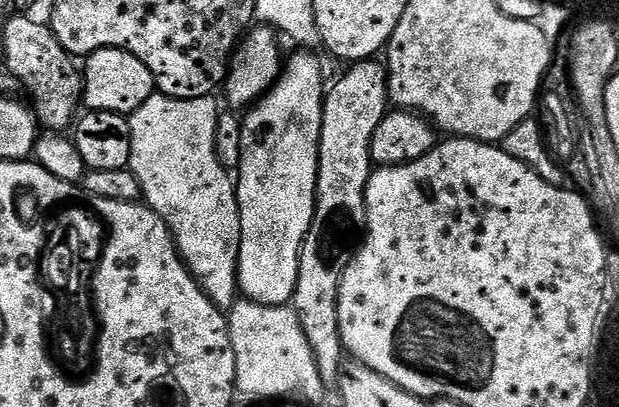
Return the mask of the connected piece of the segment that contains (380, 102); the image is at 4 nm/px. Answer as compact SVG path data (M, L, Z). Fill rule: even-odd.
M374 59L355 61L347 69L350 70L332 85L322 102L318 194L312 227L308 227L308 235L300 251L300 271L292 302L300 327L304 327L304 335L308 335L320 379L324 379L328 387L337 386L344 373L338 314L340 279L366 235L366 184L372 172L370 144L372 135L376 135L376 127L380 127L386 117L390 101L385 64Z

